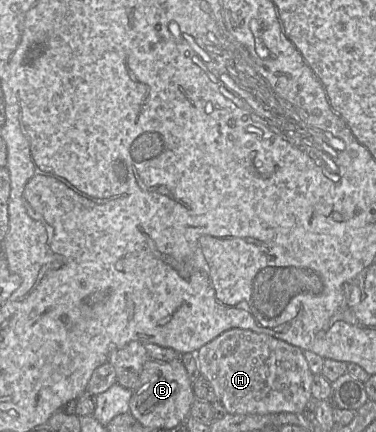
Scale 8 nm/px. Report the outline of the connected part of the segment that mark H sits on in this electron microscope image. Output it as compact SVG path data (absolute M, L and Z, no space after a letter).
M232 328L203 345L196 355L200 374L212 385L217 399L229 414L302 413L307 402L312 398L311 385L314 374L303 351L273 336Z

